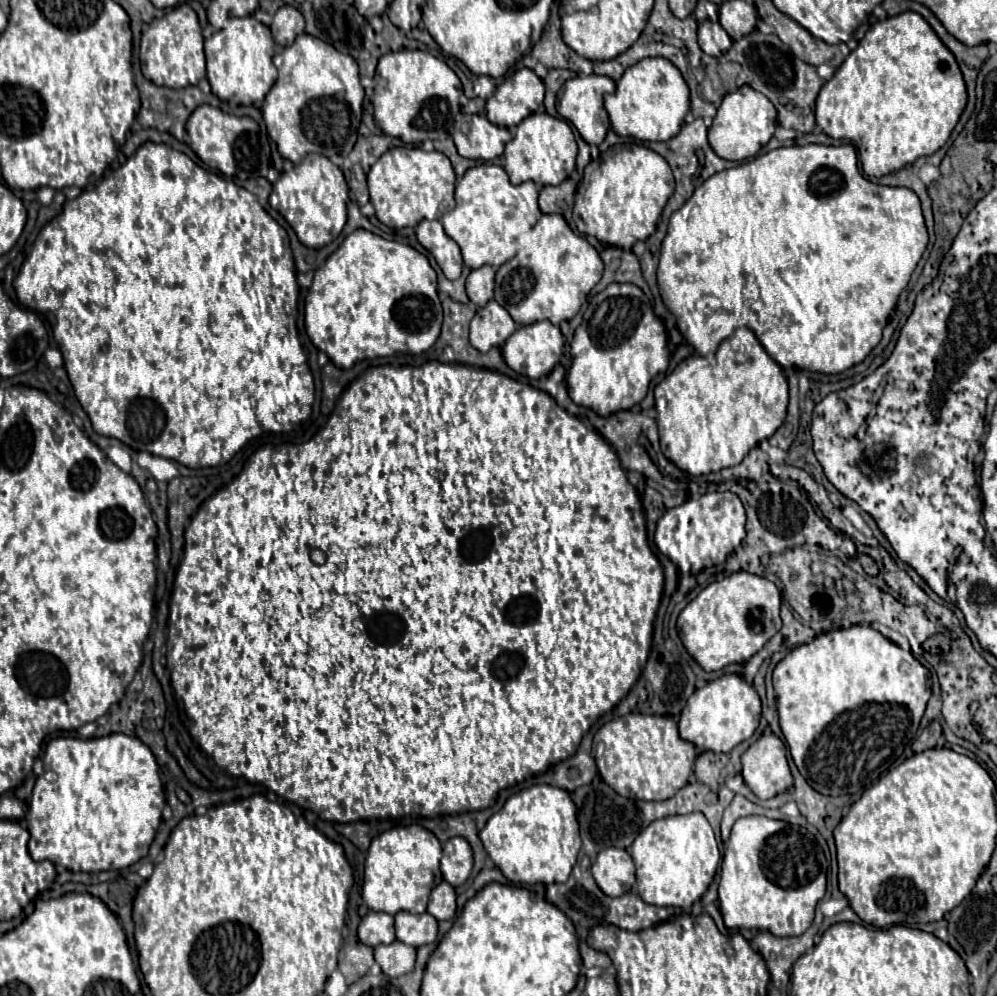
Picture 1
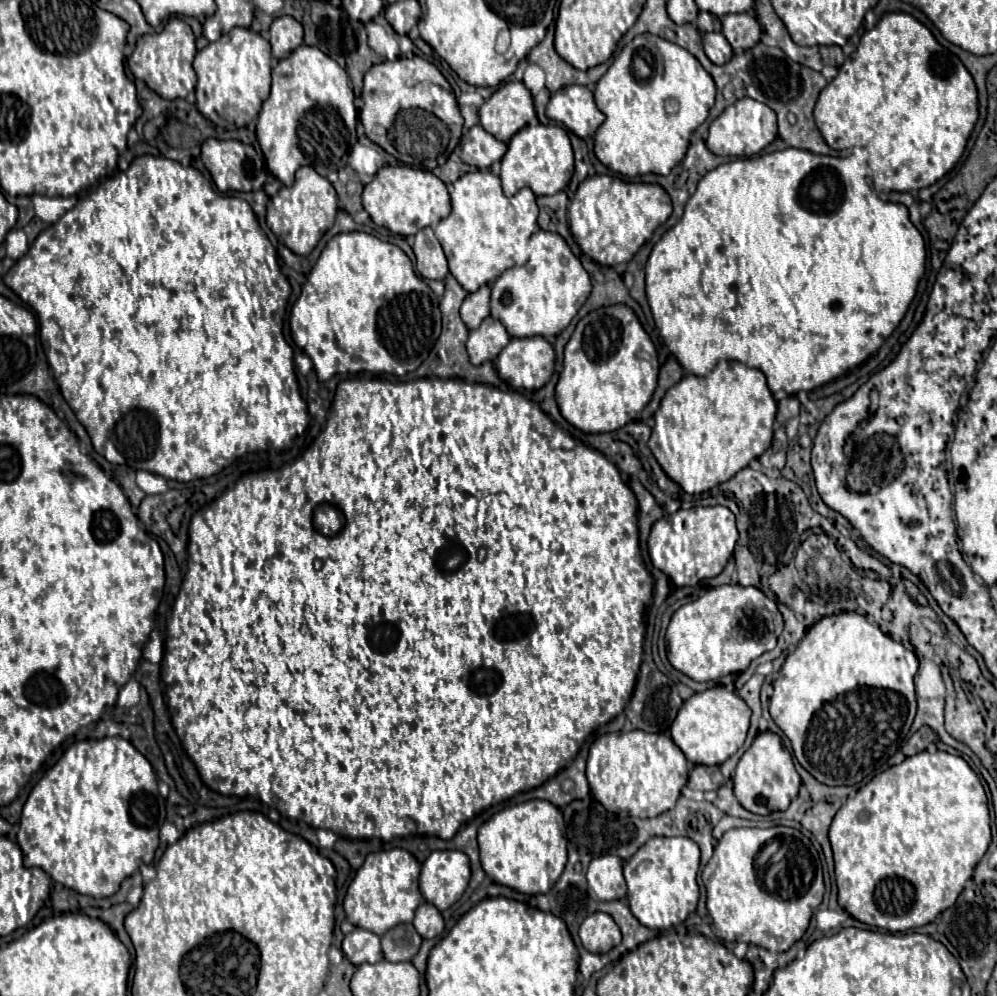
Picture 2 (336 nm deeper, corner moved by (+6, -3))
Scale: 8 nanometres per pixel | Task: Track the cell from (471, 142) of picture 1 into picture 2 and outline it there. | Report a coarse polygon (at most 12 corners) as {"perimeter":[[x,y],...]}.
{"perimeter":[[481,126],[465,130],[455,152],[465,164],[489,168],[507,144]]}

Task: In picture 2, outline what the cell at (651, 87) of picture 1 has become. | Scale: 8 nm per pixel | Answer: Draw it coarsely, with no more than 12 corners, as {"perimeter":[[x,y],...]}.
{"perimeter":[[635,36],[595,88],[595,156],[667,176],[715,104],[685,48]]}

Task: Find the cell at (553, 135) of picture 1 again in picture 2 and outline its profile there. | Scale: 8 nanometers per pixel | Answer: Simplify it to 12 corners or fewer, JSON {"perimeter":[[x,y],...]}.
{"perimeter":[[525,126],[501,160],[505,196],[561,192],[573,150],[561,126]]}

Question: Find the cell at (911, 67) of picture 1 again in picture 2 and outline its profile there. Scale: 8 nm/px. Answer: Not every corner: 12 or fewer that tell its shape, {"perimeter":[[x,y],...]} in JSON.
{"perimeter":[[889,12],[823,88],[835,150],[877,192],[959,162],[979,118],[963,62]]}

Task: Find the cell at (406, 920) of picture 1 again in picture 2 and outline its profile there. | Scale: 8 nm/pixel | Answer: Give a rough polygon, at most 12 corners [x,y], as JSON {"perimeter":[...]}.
{"perimeter":[[411,922],[381,936],[389,962],[407,962],[423,940]]}

